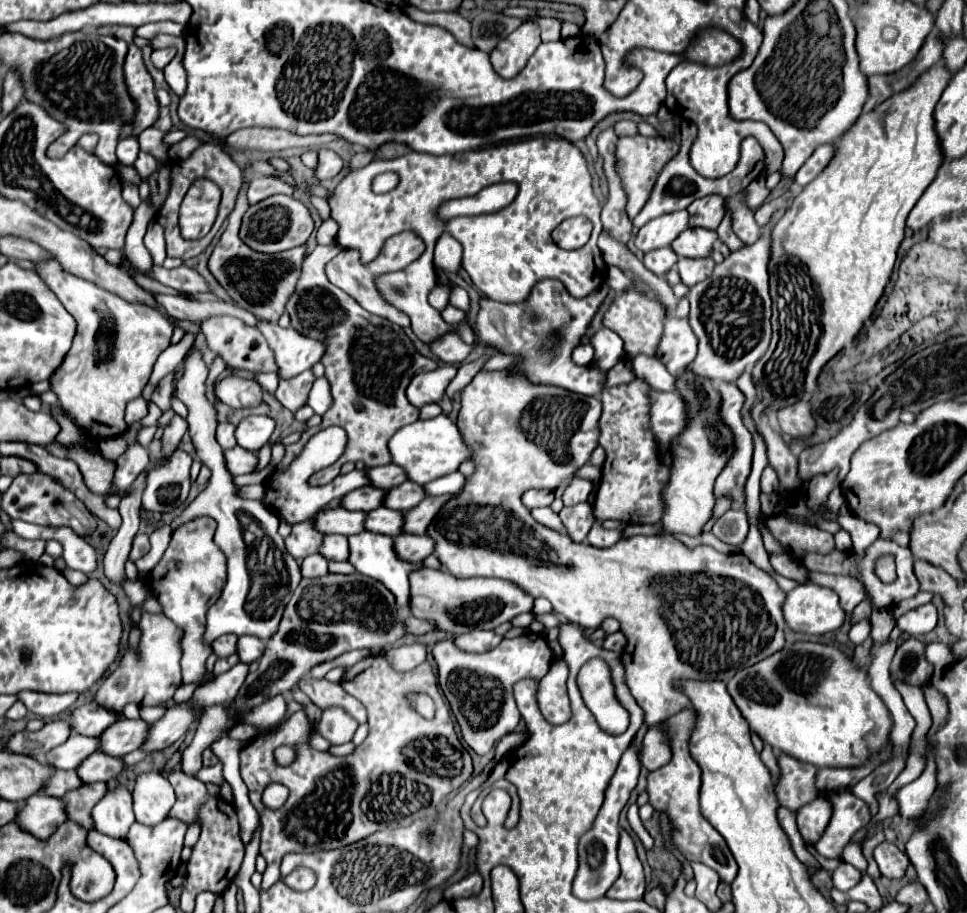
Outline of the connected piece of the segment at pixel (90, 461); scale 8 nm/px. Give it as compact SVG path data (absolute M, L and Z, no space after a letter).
M84 446L78 448L70 448L70 460L74 460L84 476L84 482L88 486L90 492L94 494L102 494L106 496L110 486L112 486L112 478L114 478L114 462L90 454Z

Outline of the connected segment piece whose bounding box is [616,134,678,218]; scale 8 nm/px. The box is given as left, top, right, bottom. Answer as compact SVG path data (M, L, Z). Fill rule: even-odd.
M640 134L620 138L618 150L616 150L616 158L618 158L616 164L618 164L618 172L626 186L626 194L628 194L626 212L630 218L634 218L642 210L642 206L648 202L652 194L652 186L656 184L656 178L660 176L664 166L676 156L676 150L678 150L678 144L668 138L646 138Z

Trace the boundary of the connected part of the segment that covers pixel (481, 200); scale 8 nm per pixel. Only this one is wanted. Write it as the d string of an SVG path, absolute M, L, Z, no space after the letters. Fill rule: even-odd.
M496 184L488 186L472 198L462 200L444 200L438 206L438 220L450 220L452 216L462 214L482 214L482 212L496 212L510 204L516 198L516 184Z

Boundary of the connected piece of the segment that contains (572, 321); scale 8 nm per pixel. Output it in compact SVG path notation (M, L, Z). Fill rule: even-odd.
M542 280L534 286L534 292L524 304L502 304L496 300L490 300L486 296L480 296L480 310L474 322L474 336L476 342L468 346L468 350L460 350L456 354L456 364L464 360L464 354L472 354L476 346L492 346L500 354L516 356L518 362L510 368L516 374L524 374L532 384L548 384L548 386L560 386L564 390L584 394L584 396L598 396L606 384L606 370L600 370L596 364L578 366L572 362L572 350L580 344L582 336L586 334L594 314L598 312L600 304L604 302L610 286L602 284L598 290L588 294L582 300L572 298L566 294L564 286L558 280ZM558 330L562 336L562 342L554 354L554 358L544 358L542 346L550 332Z

